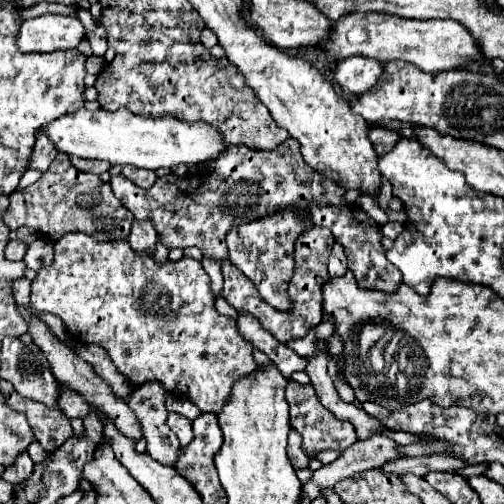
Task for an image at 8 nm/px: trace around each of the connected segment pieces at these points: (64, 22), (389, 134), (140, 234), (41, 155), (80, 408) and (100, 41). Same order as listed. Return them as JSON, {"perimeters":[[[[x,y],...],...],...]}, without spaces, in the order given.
{"perimeters":[[[[46,14],[26,20],[16,42],[22,52],[54,52],[76,48],[84,36],[86,28],[76,16]]],[[[372,126],[368,136],[370,136],[370,140],[372,140],[372,144],[374,144],[374,150],[378,152],[378,156],[382,156],[382,154],[386,154],[388,150],[392,150],[394,144],[398,142],[398,138],[400,138],[396,132],[386,130],[386,128],[380,128],[380,126]]],[[[134,220],[128,242],[130,242],[130,246],[132,246],[136,252],[154,252],[156,236],[158,236],[158,234],[156,234],[152,222]]],[[[40,130],[36,134],[36,146],[30,156],[30,168],[44,172],[56,158],[56,154],[58,154],[58,150],[54,150],[54,144],[50,142],[50,138],[46,138],[46,134],[42,134],[42,130]]],[[[60,386],[60,398],[58,398],[58,406],[60,410],[68,416],[68,418],[84,418],[94,406],[84,402],[84,398],[72,390],[68,390],[66,386]]],[[[101,20],[97,21],[97,29],[94,32],[88,32],[88,42],[90,42],[90,46],[92,48],[92,54],[94,56],[104,56],[107,51],[107,33],[104,28],[101,27]]]]}

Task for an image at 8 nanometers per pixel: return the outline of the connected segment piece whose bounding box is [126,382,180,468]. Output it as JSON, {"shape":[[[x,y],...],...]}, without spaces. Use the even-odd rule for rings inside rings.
{"shape":[[[146,382],[134,390],[130,398],[126,398],[128,406],[134,410],[138,424],[142,426],[148,442],[148,454],[166,466],[176,466],[180,454],[180,442],[176,434],[168,428],[166,418],[168,412],[164,408],[168,392],[160,382]]]}

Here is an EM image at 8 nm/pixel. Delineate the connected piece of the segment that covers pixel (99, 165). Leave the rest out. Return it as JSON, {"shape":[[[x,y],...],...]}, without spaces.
{"shape":[[[70,158],[70,162],[74,164],[74,168],[82,172],[92,172],[92,174],[102,174],[112,168],[110,162],[94,162],[94,160],[84,160],[84,158]]]}

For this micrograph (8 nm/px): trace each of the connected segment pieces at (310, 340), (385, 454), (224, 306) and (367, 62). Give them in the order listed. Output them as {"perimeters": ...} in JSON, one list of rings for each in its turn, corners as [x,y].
{"perimeters":[[[[312,328],[304,338],[298,338],[298,340],[288,342],[288,348],[292,348],[298,356],[310,356],[310,354],[314,354],[314,350],[316,350],[314,340],[316,340],[316,330]]],[[[372,436],[368,440],[358,440],[354,446],[350,446],[350,450],[344,450],[338,460],[318,468],[312,480],[304,484],[302,492],[314,500],[316,496],[320,496],[322,488],[334,486],[340,480],[354,476],[358,472],[378,468],[394,456],[398,456],[396,442],[386,436]]],[[[220,293],[220,295],[218,296],[215,302],[215,307],[220,314],[228,316],[235,321],[237,320],[238,317],[237,310],[230,306],[230,304],[228,304],[222,293]]],[[[352,56],[338,64],[336,80],[342,88],[350,90],[352,94],[364,94],[376,86],[382,72],[384,72],[382,62],[374,62],[374,58]]]]}

